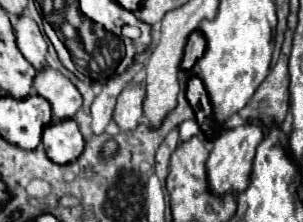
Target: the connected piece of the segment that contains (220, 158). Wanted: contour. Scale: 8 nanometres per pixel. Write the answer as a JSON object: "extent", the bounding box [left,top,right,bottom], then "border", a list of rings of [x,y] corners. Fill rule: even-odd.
{"extent":[206,121,264,195],"border":[[[246,121],[238,127],[220,129],[216,143],[214,143],[214,149],[210,151],[210,157],[206,163],[208,183],[210,183],[210,191],[214,195],[224,195],[224,193],[230,193],[232,189],[242,193],[248,187],[254,151],[262,139],[264,139],[264,127],[262,127],[262,123],[254,123],[254,121]]]}

